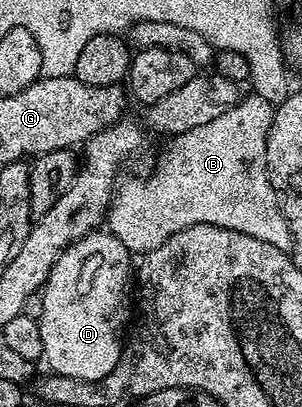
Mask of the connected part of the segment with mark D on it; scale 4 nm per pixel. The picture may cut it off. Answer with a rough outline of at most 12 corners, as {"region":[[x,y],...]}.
{"region":[[67,246],[40,290],[44,364],[98,381],[121,358],[129,249]]}

